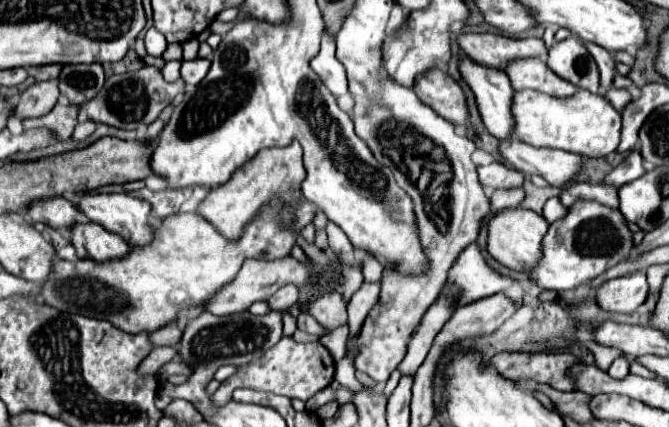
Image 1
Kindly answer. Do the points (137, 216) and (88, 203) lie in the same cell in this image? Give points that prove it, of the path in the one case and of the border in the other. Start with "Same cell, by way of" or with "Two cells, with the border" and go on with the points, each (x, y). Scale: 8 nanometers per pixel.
Same cell, by way of (137, 215), (130, 207)

